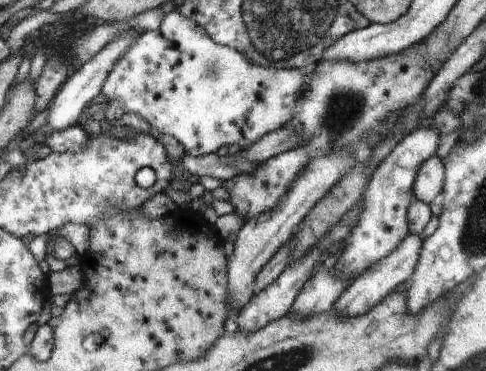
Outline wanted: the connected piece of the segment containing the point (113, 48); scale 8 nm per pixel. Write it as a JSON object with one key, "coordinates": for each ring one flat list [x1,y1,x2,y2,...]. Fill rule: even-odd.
{"coordinates":[[133,31,123,33,121,36,118,36,118,39,115,39,105,48,102,48,89,62,86,62,75,70,68,80,62,84,62,87,49,104,50,110,48,110,46,124,41,127,44,133,62,131,70,126,78,124,80,114,82,114,84,108,87,108,87,104,101,93,101,87,104,85,109,71,112,70,115,63,126,54,125,51,127,48,133,44,133,41,140,33,142,33,142,31,138,33,134,33]]}

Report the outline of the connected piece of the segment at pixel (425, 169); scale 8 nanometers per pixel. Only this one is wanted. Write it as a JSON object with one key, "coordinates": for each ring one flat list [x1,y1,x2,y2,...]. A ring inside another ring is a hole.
{"coordinates":[[438,155,427,159,418,170,413,185,412,195,414,199,430,206,439,200,444,185,443,162]]}

